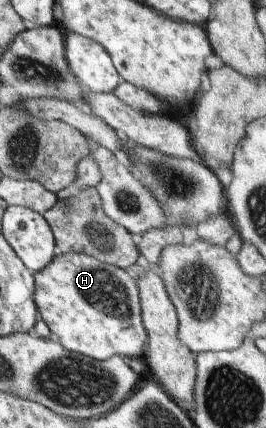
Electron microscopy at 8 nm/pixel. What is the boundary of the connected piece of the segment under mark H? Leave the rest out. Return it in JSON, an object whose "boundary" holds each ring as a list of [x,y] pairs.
{"boundary":[[[82,252],[54,255],[48,265],[33,272],[35,303],[38,317],[46,324],[59,344],[92,360],[107,360],[112,356],[142,358],[146,332],[141,324],[141,305],[135,279],[122,268],[96,260]]]}

